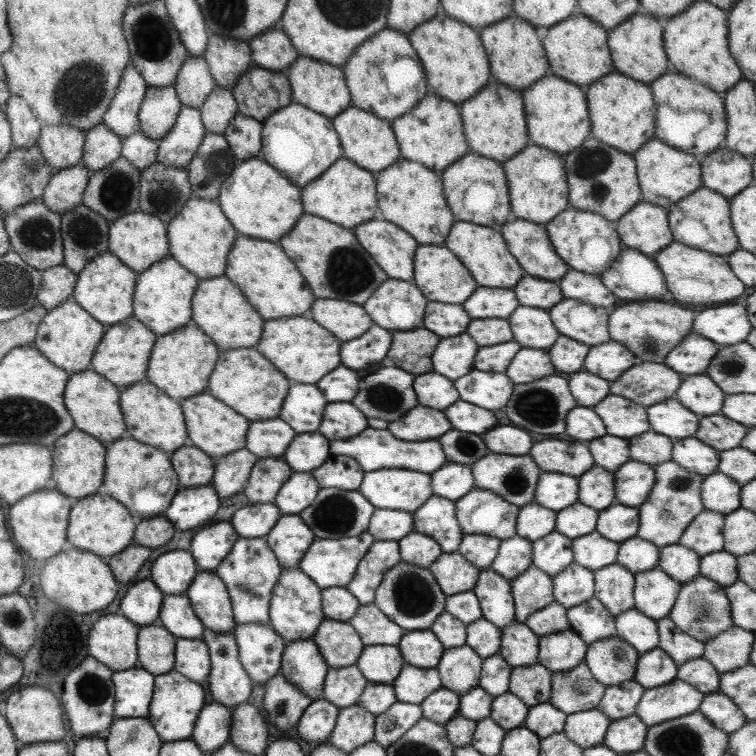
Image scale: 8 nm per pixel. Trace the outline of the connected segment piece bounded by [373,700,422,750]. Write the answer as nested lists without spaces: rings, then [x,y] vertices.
[[[395,701],[385,712],[374,718],[373,742],[387,749],[422,718],[418,704]]]

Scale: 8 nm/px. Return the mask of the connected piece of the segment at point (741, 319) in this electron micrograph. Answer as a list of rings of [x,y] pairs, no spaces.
[[[741,301],[696,312],[691,328],[690,331],[720,346],[743,342],[752,329]]]

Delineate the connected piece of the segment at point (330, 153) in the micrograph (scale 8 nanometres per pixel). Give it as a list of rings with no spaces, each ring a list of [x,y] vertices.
[[[292,102],[261,122],[261,150],[255,157],[263,159],[298,189],[314,181],[341,156],[341,143],[331,119],[301,104]]]

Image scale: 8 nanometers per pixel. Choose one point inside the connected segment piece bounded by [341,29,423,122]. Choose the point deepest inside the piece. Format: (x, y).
(367, 90)

